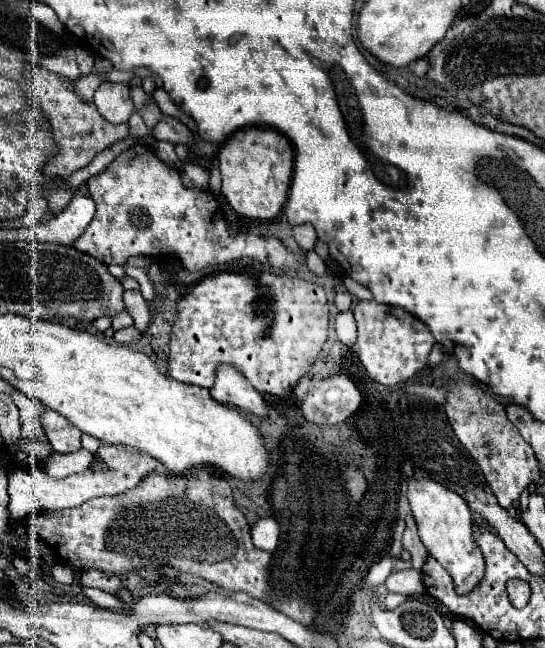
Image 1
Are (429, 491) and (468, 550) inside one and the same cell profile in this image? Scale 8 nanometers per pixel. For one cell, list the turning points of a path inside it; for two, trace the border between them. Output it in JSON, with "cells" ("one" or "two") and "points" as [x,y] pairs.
{"cells":"one","points":[[456,518]]}

